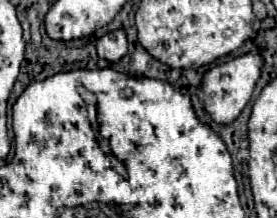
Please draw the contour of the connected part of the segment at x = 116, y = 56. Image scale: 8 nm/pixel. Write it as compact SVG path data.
M123 30L107 32L97 40L97 54L107 62L119 62L127 54L127 38Z

